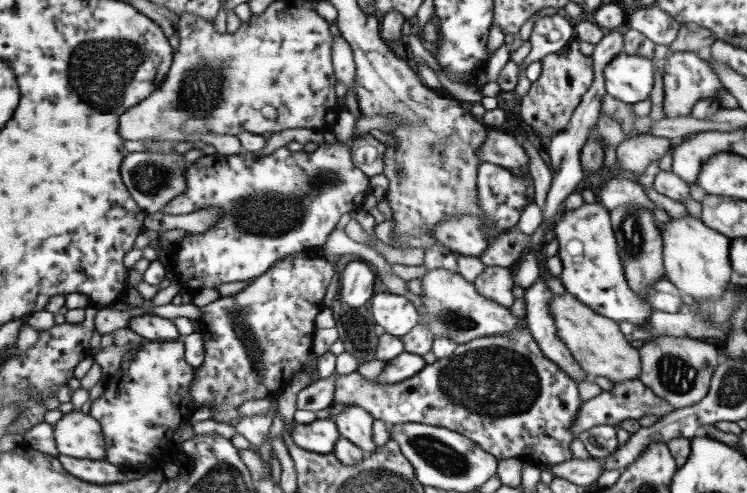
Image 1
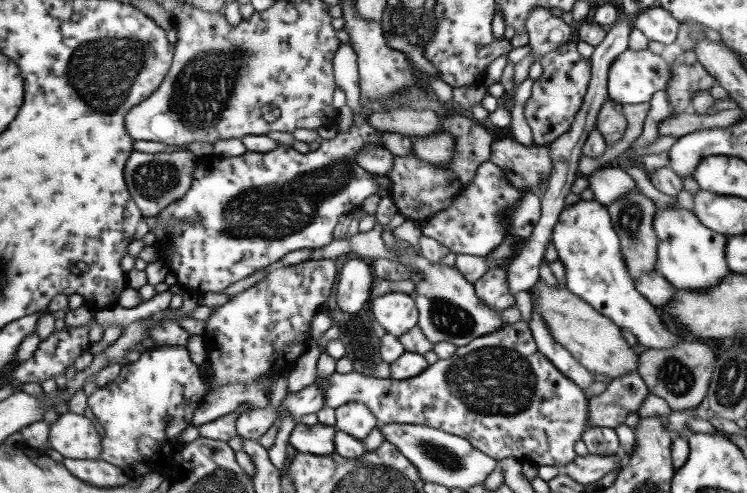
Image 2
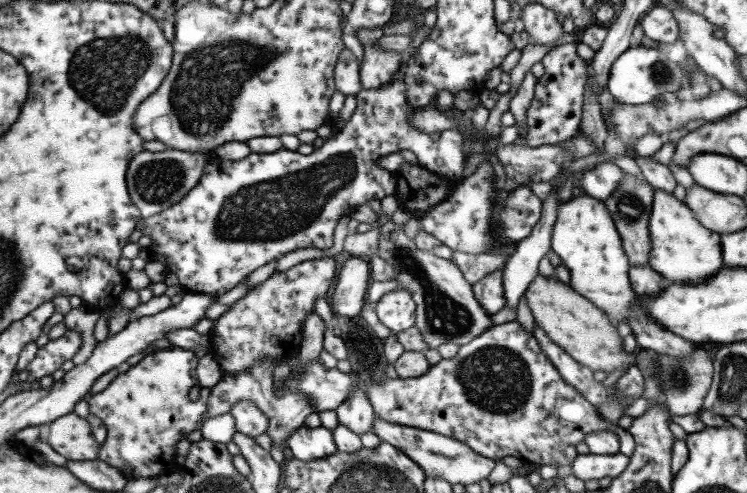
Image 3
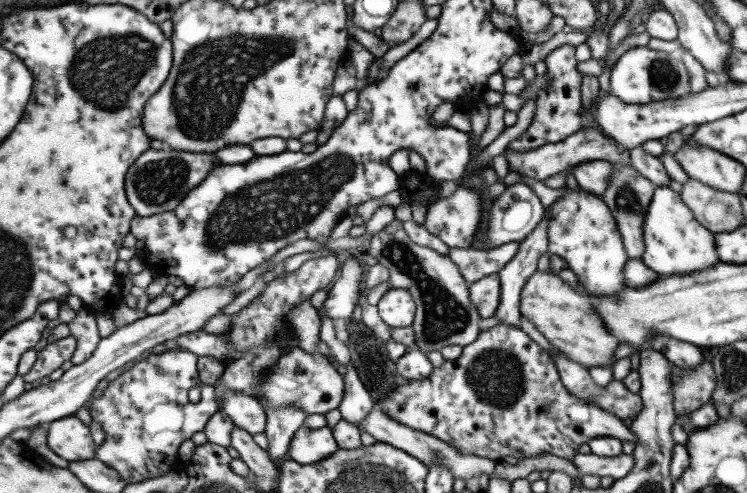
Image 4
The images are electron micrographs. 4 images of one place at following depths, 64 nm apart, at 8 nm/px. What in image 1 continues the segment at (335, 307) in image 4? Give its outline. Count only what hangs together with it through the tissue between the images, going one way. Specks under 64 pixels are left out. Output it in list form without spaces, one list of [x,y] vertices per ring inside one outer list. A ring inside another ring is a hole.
[[[351,262],[343,266],[339,274],[339,300],[351,310],[367,306],[369,300],[375,296],[377,282],[379,278],[373,272],[371,264]]]

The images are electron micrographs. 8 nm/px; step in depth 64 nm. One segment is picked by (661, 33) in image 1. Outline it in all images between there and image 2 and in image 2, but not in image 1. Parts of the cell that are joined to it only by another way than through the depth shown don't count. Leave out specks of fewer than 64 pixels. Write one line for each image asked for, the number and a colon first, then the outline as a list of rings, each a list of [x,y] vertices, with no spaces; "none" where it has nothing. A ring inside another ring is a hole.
2: [[[659,6],[647,8],[633,20],[635,30],[639,30],[649,42],[659,42],[659,44],[673,44],[677,40],[679,26],[681,24],[665,8]]]

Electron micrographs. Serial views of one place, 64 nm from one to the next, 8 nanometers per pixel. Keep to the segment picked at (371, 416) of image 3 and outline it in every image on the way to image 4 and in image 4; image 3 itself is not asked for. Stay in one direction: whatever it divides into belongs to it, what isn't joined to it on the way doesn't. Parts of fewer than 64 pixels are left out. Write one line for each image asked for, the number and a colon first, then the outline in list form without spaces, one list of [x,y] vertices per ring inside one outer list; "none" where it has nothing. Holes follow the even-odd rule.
4: [[[351,362],[345,368],[347,368],[347,372],[343,374],[345,396],[343,396],[343,404],[341,404],[339,412],[341,412],[343,420],[347,420],[359,428],[375,406],[373,406],[371,392],[367,392],[367,388],[363,386],[363,382],[359,380],[359,374],[351,366]]]

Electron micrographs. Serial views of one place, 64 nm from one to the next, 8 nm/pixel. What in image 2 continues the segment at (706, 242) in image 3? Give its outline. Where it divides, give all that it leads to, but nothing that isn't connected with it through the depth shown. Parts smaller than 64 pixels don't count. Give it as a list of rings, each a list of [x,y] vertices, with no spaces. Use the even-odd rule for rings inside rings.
[[[679,206],[657,208],[653,218],[653,228],[659,240],[655,272],[663,276],[667,282],[671,282],[671,286],[679,290],[705,292],[705,290],[713,290],[717,284],[723,282],[725,276],[729,276],[731,270],[727,268],[727,260],[725,260],[727,236],[703,226],[693,212],[683,210]]]

